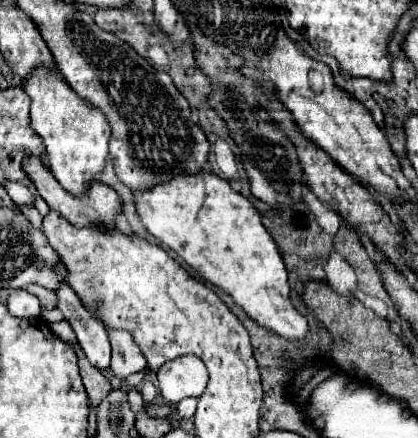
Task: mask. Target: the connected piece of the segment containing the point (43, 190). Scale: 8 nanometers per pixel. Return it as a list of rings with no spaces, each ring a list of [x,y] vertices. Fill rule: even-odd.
[[[26,158],[26,174],[28,178],[32,180],[32,184],[36,186],[38,194],[46,200],[46,204],[52,208],[52,210],[58,210],[68,222],[72,222],[74,226],[88,226],[90,222],[108,222],[108,224],[114,224],[114,216],[118,212],[122,212],[122,204],[120,204],[120,198],[118,194],[102,184],[102,182],[94,182],[94,186],[90,186],[90,194],[82,194],[82,198],[74,198],[74,194],[66,194],[66,190],[62,190],[62,186],[58,186],[58,180],[54,178],[54,174],[50,174],[50,168],[44,164],[44,162],[38,162],[38,158]]]

